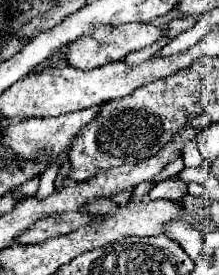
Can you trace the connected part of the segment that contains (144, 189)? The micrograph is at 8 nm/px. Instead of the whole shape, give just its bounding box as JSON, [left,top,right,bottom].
[130,181,155,202]

